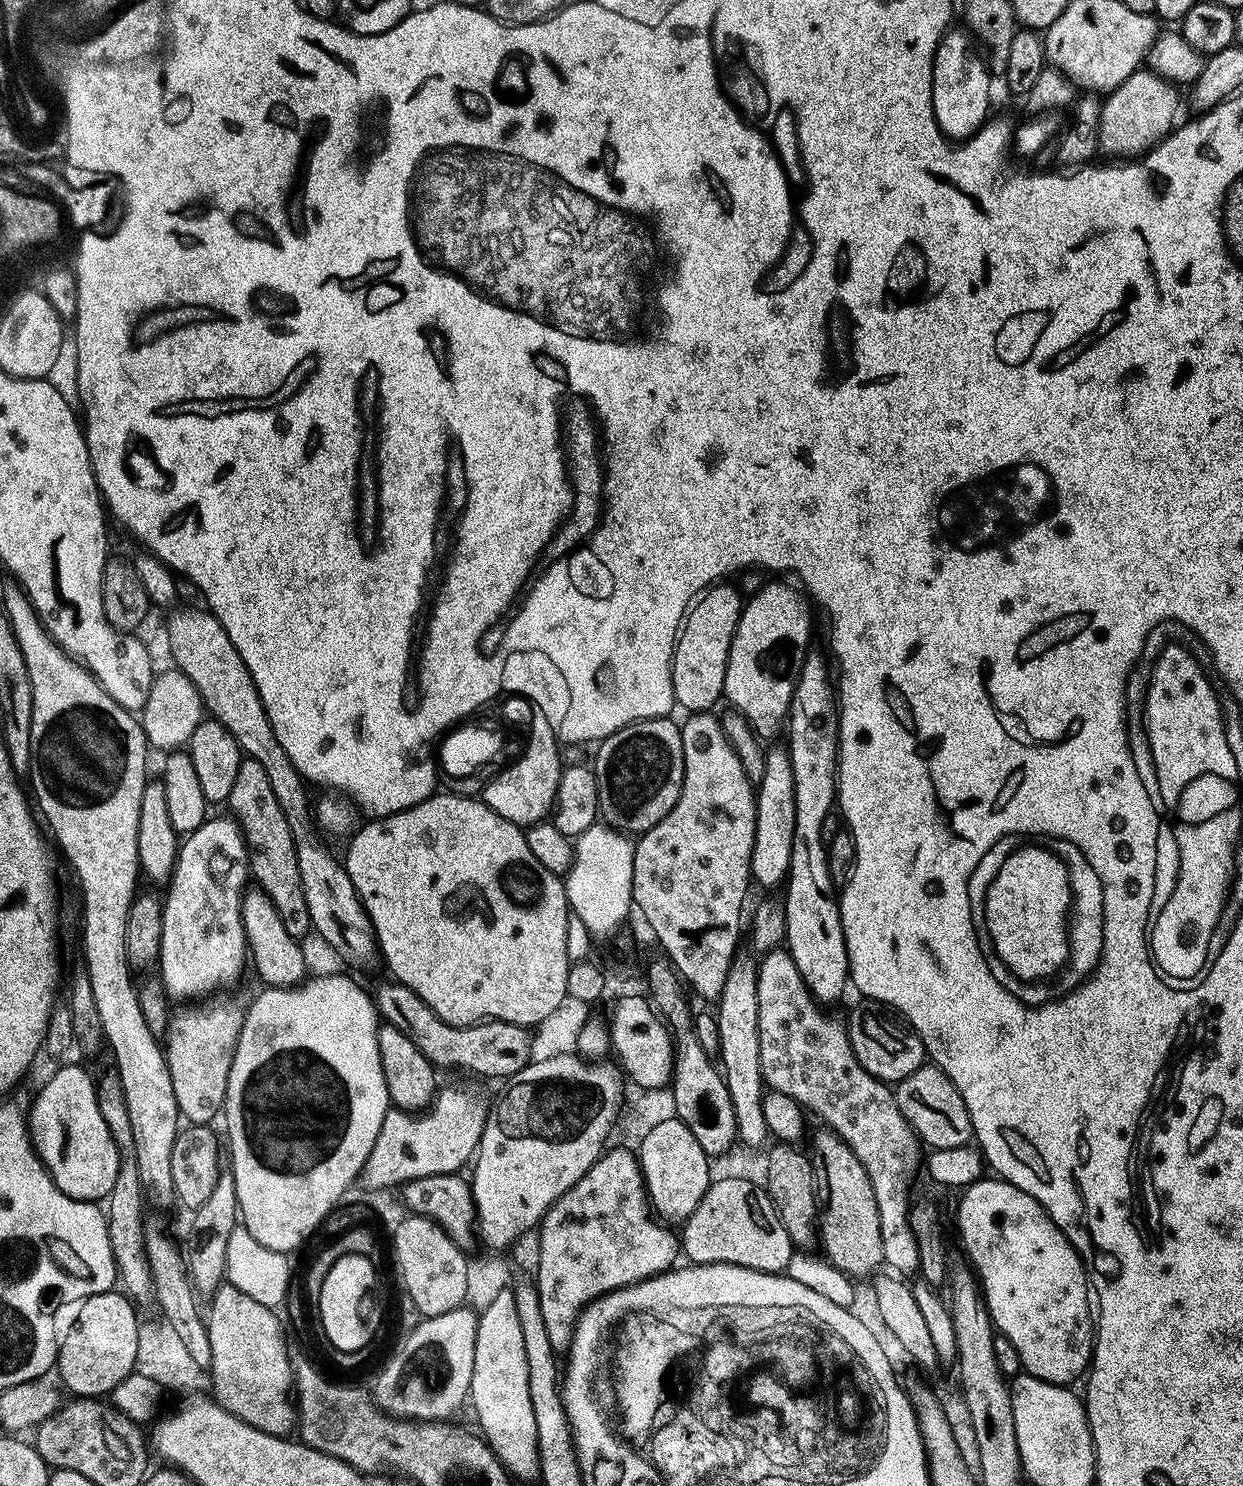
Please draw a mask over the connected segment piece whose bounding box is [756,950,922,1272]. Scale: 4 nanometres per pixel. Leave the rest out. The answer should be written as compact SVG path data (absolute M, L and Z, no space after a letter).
M773 950L763 953L762 959L759 961L756 970L756 985L758 986L758 1034L760 1035L760 1065L762 1066L762 1074L764 1075L765 1085L773 1092L781 1092L790 1098L794 1098L800 1103L800 1107L812 1112L820 1120L825 1120L827 1127L835 1132L837 1136L843 1140L846 1146L850 1146L850 1150L858 1158L858 1162L862 1162L862 1166L866 1170L866 1174L872 1183L874 1190L874 1202L878 1202L878 1222L880 1223L880 1237L882 1238L882 1254L884 1255L884 1264L887 1267L892 1267L896 1272L912 1272L917 1271L921 1267L919 1260L919 1244L918 1232L914 1227L913 1221L910 1219L910 1199L902 1193L904 1186L904 1170L906 1168L906 1160L916 1160L920 1156L920 1148L922 1149L921 1141L918 1139L916 1132L906 1122L906 1118L898 1110L896 1105L896 1093L887 1083L872 1077L862 1065L859 1064L858 1058L855 1057L855 1052L852 1049L849 1029L846 1027L845 1021L842 1019L835 1020L832 1016L827 1016L823 1012L821 1005L818 1003L812 991L808 986L802 974L798 974L798 966L794 966L794 958L787 950Z

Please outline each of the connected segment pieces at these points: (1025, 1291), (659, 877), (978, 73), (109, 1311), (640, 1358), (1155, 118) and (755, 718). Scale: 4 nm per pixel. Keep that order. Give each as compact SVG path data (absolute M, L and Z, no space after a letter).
M1000 1178L996 1180L977 1179L975 1184L969 1184L963 1189L964 1198L960 1202L960 1236L964 1239L964 1248L972 1259L971 1267L982 1285L982 1295L988 1305L988 1315L991 1316L995 1331L1005 1336L1014 1346L1020 1356L1023 1371L1029 1376L1045 1380L1051 1384L1071 1385L1071 1380L1076 1380L1087 1373L1092 1362L1092 1349L1094 1347L1094 1308L1090 1303L1090 1276L1080 1259L1080 1253L1068 1239L1061 1228L1056 1225L1040 1203L1033 1196L1018 1190Z
M697 712L687 717L688 721L680 724L682 734L682 754L684 755L684 785L680 791L678 802L674 802L674 810L658 822L650 831L643 833L635 841L632 904L642 914L646 914L647 931L656 935L658 943L664 947L667 959L683 981L704 1000L719 1001L722 990L726 986L726 978L733 960L738 955L736 947L740 944L740 911L744 908L744 895L748 892L748 884L752 880L752 851L754 850L754 830L756 829L756 793L753 781L749 780L746 770L742 770L742 762L738 754L728 744L726 734L720 729L720 721L708 712Z
M967 31L945 32L932 59L930 113L936 124L955 142L963 142L989 119L988 103L992 100L993 77L985 57L976 53L977 45Z
M113 1290L88 1296L79 1301L75 1309L76 1321L72 1329L59 1341L54 1368L59 1372L65 1389L72 1391L76 1398L107 1397L120 1382L135 1370L135 1358L138 1349L138 1326L140 1320L136 1316L137 1305L123 1291Z
M628 1318L619 1325L620 1345L616 1348L616 1368L620 1371L620 1428L623 1439L632 1451L639 1456L646 1456L656 1450L656 1438L652 1436L652 1424L644 1424L646 1420L656 1420L662 1406L670 1402L668 1382L660 1382L662 1372L680 1346L704 1344L706 1334L684 1332L676 1326L650 1326L639 1318Z
M1138 70L1130 74L1126 82L1107 93L1100 107L1100 127L1096 130L1099 151L1105 152L1108 158L1135 158L1143 156L1149 148L1155 148L1177 123L1180 92L1177 85L1162 79L1154 71Z
M788 584L762 585L749 600L747 597L746 603L741 607L738 626L730 642L724 696L732 703L729 705L735 711L752 723L752 729L761 738L774 735L776 727L785 723L788 709L792 707L792 695L796 689L796 679L800 677L800 667L804 665L804 658L810 652L808 639L812 636L812 616L808 613L809 601L805 593L800 592L795 592Z

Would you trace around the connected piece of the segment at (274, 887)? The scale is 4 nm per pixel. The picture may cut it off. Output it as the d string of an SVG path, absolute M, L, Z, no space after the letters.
M241 759L238 778L234 778L234 790L230 790L226 804L232 807L231 815L240 825L240 833L244 835L251 875L278 910L278 918L282 918L286 934L298 942L303 941L303 936L312 928L312 919L306 906L296 843L286 822L286 814L282 814L282 806L278 806L274 790L270 790L270 778L266 778L266 770L262 770L256 760Z

